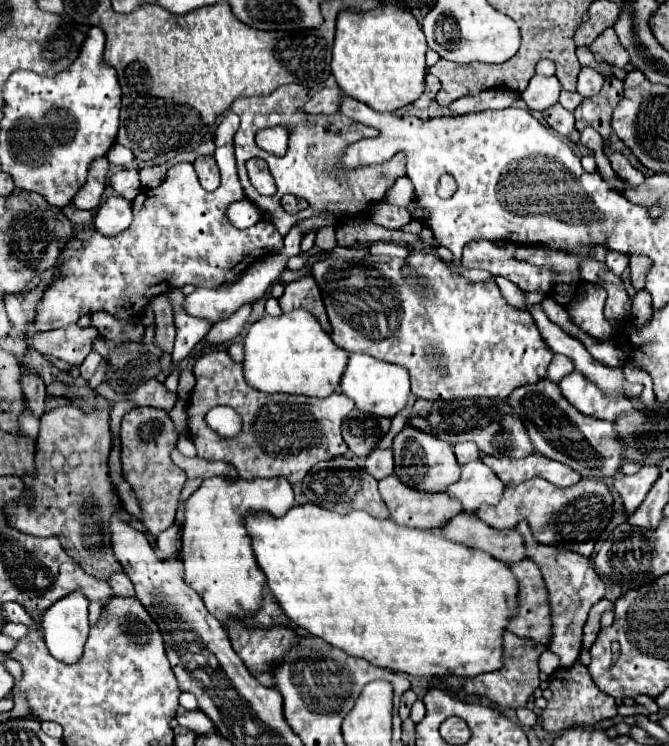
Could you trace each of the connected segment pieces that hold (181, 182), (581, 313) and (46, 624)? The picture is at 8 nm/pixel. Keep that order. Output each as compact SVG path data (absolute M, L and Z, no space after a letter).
M233 144L219 146L219 148L215 150L215 160L217 160L219 172L223 172L223 176L221 176L221 184L219 184L217 190L213 190L213 192L203 190L203 186L199 184L197 174L195 174L195 170L193 170L191 164L187 164L187 162L183 162L183 164L175 164L175 166L171 166L171 168L167 170L165 180L163 180L157 188L143 188L141 194L133 200L133 216L135 216L135 218L133 218L133 224L131 224L125 232L121 232L119 236L113 236L113 238L101 236L99 232L95 232L95 228L89 228L89 230L79 232L79 234L65 246L65 250L63 250L63 254L61 254L61 260L59 260L59 266L57 266L57 268L59 268L59 274L55 276L55 282L45 290L43 300L41 300L41 304L37 306L35 330L37 330L37 332L47 332L47 330L65 328L65 326L69 326L69 324L75 324L75 322L79 320L81 314L89 314L89 312L97 312L97 310L105 310L105 312L111 312L111 314L117 314L117 312L123 312L123 310L125 310L125 312L131 312L131 316L123 316L125 320L137 320L139 314L141 314L141 310L147 306L147 304L143 304L143 298L145 298L145 300L151 300L151 298L164 293L158 292L162 289L162 287L160 288L160 286L157 286L158 284L165 284L165 289L169 289L169 286L182 288L185 284L193 284L193 286L201 286L201 288L219 288L223 282L227 282L227 280L235 280L235 278L240 276L243 271L253 264L253 262L257 262L257 260L263 258L265 254L269 254L269 252L279 252L279 250L283 248L283 236L281 236L271 224L267 224L267 222L259 222L259 226L253 226L253 228L247 228L247 230L237 230L235 226L231 226L231 224L227 222L227 218L225 218L225 208L227 208L231 202L235 202L235 200L243 200L243 198L245 198L243 188L241 188L239 178L237 178L237 160L235 160L235 148L233 148Z
M585 288L583 296L577 296L571 302L569 308L569 316L571 320L589 336L597 338L597 340L605 340L611 338L613 326L605 320L603 316L603 304L605 304L605 292L603 290L591 290Z
M71 592L43 614L41 630L53 658L69 664L81 658L89 632L87 606L85 594Z

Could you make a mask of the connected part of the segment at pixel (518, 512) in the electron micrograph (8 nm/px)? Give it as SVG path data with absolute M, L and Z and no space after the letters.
M531 478L519 486L505 488L503 498L495 506L483 504L475 510L475 516L489 524L491 528L503 530L513 528L517 522L527 520L533 538L539 544L555 546L559 550L573 550L583 556L591 556L593 546L611 518L611 494L607 486L599 480L579 480L569 488L559 488L543 478Z

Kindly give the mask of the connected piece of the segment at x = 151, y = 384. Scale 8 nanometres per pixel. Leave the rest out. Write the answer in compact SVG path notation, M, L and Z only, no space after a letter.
M157 378L147 380L145 384L141 384L135 392L129 394L117 394L113 392L109 386L101 386L99 388L103 396L107 396L111 402L123 402L129 400L135 406L153 406L153 408L163 408L163 410L171 410L177 402L177 392L169 392L165 388L165 384L161 384Z

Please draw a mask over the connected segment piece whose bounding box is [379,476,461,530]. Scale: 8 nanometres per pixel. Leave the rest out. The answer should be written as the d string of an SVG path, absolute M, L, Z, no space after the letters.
M387 476L383 480L379 480L379 492L381 498L385 500L391 518L395 522L399 522L401 526L409 526L409 528L423 528L423 530L437 530L441 528L449 518L457 516L461 512L461 504L455 502L453 498L449 498L445 492L437 492L437 494L423 494L421 490L411 490L409 486L403 486L403 482L399 482L399 478L395 476Z

